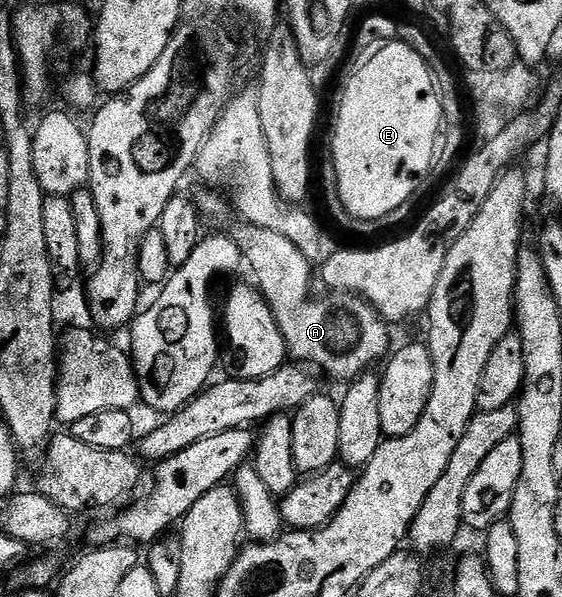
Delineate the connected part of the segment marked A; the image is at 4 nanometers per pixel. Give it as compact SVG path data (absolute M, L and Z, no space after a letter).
M251 222L238 224L238 227L232 231L232 237L235 244L239 246L245 265L247 267L250 265L250 270L254 273L253 281L256 283L258 293L262 295L262 299L268 303L276 316L291 359L309 364L315 371L323 370L328 377L335 378L336 381L342 382L341 384L349 384L374 368L378 361L379 365L391 353L392 345L390 346L390 334L386 331L387 323L361 296L345 292L334 292L326 296L330 298L313 298L310 295L310 285L316 282L316 274L315 271L314 274L310 271L311 259L304 252L300 252L300 248L292 244L292 240L268 228L254 226Z

